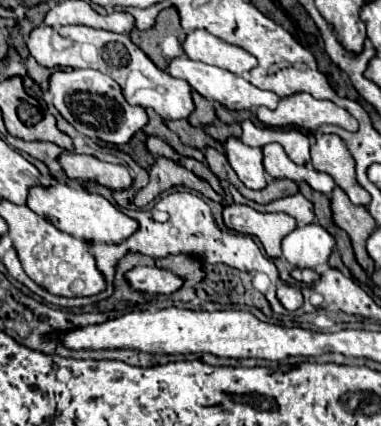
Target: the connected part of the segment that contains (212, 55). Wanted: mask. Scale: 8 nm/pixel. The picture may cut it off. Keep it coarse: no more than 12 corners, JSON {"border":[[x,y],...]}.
{"border":[[203,29],[183,41],[193,61],[249,73],[257,59],[241,47],[227,45]]}

